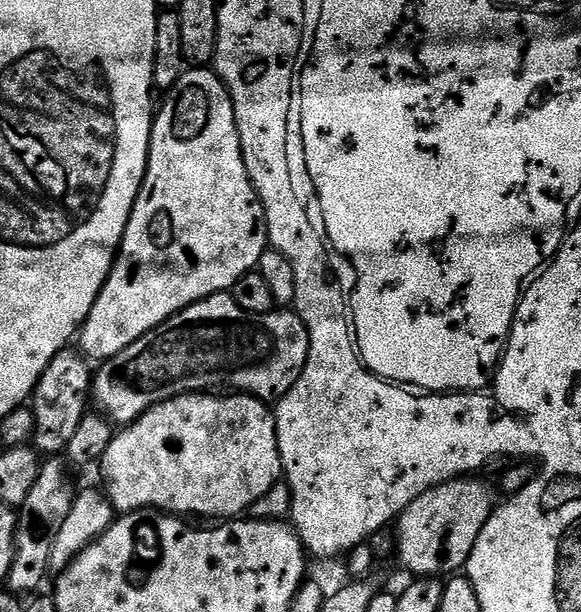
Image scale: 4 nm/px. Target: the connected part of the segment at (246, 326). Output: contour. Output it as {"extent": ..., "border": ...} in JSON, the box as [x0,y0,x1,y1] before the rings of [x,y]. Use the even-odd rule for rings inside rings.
{"extent":[90,292,308,426],"border":[[[219,292],[194,302],[162,322],[152,332],[142,334],[138,342],[126,346],[112,360],[103,361],[91,377],[90,400],[99,415],[116,426],[127,426],[143,412],[156,404],[172,400],[175,396],[186,396],[190,392],[207,393],[224,383],[228,390],[240,394],[257,396],[265,402],[275,402],[285,396],[294,386],[297,376],[308,360],[308,331],[299,316],[276,316],[267,312],[259,316],[244,312],[236,305],[228,292]]]}

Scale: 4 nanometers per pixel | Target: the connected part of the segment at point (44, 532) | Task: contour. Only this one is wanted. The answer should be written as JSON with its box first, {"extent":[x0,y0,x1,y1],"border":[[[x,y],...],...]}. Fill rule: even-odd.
{"extent":[6,459,77,593],"border":[[[45,459],[40,465],[38,482],[34,482],[30,494],[26,494],[26,502],[19,505],[16,525],[16,555],[12,558],[6,581],[9,593],[35,593],[39,589],[36,587],[47,576],[50,576],[50,550],[54,550],[54,538],[62,522],[66,522],[66,514],[70,514],[72,499],[77,494],[77,489],[72,488],[72,480],[68,477],[68,472],[70,473],[69,465],[63,459]]]}

